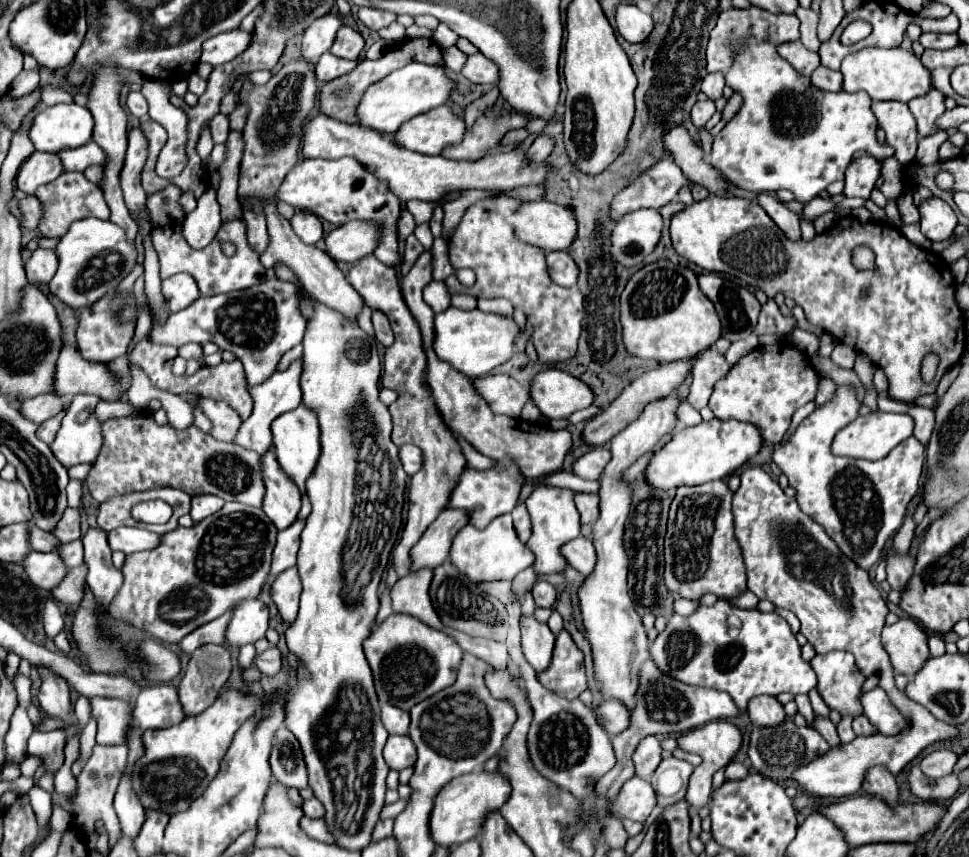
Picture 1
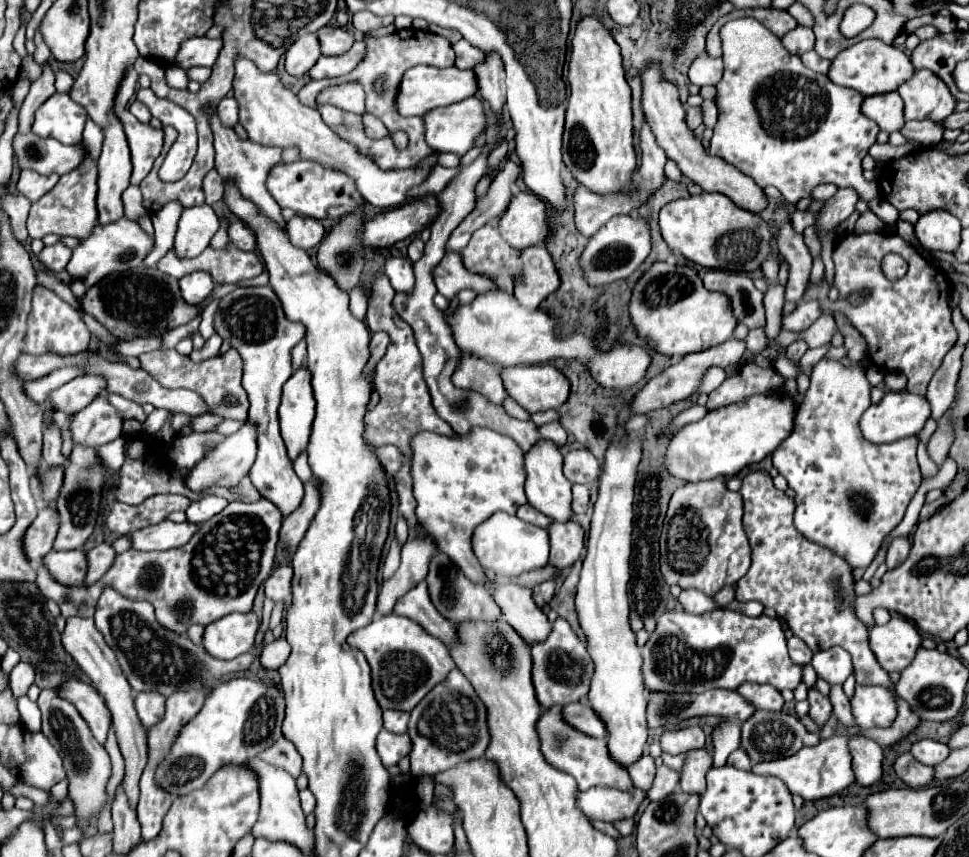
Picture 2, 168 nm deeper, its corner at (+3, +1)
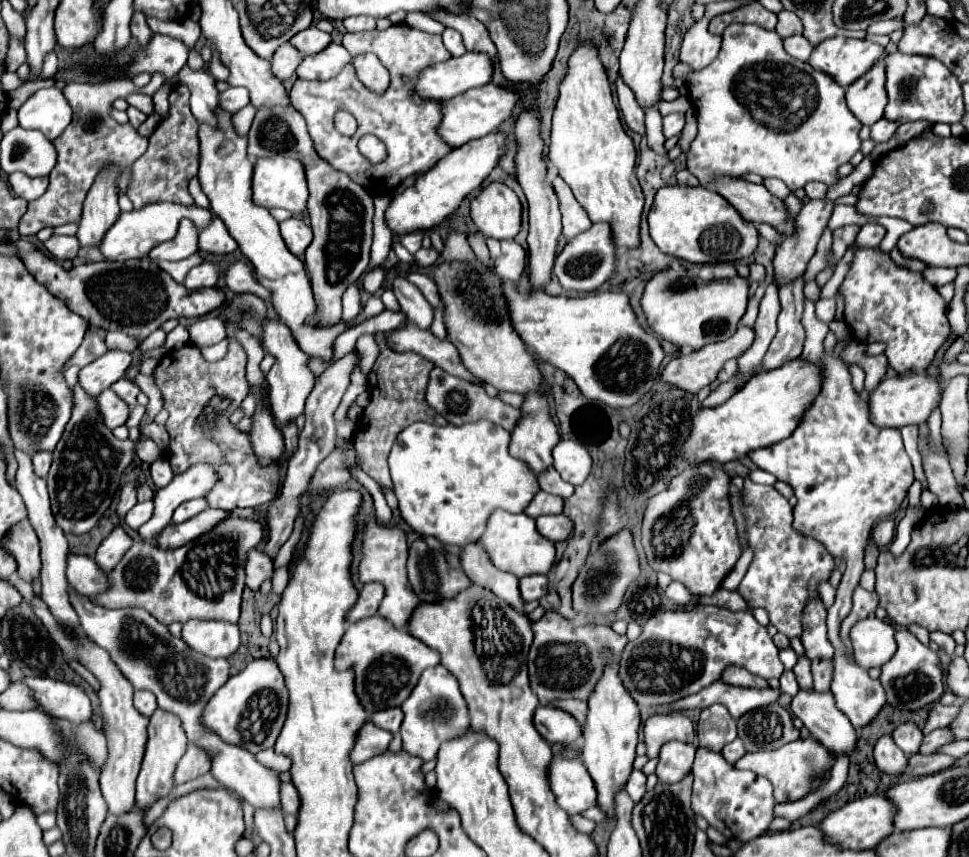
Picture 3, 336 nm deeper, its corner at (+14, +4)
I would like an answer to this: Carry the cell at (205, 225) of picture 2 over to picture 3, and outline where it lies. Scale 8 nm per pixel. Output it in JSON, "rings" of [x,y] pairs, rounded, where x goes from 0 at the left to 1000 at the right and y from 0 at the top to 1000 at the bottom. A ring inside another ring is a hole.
{"rings":[[[190,256],[186,260],[184,274],[178,281],[161,286],[153,295],[153,300],[157,305],[186,305],[196,300],[202,293],[204,293],[204,267],[198,263],[198,258]]]}

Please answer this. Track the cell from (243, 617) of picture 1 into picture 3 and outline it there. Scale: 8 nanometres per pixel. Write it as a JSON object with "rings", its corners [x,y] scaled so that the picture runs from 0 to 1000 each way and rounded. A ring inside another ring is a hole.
{"rings":[[[194,725],[188,732],[188,748],[217,769],[233,769],[248,753],[248,734],[231,725]]]}

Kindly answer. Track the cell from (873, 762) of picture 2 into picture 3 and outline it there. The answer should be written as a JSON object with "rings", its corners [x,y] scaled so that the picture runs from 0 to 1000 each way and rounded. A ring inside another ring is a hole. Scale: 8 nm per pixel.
{"rings":[[[826,804],[817,816],[815,827],[830,844],[836,858],[852,874],[861,874],[863,881],[881,876],[883,853],[877,839],[873,839],[873,834],[863,827],[859,809]]]}

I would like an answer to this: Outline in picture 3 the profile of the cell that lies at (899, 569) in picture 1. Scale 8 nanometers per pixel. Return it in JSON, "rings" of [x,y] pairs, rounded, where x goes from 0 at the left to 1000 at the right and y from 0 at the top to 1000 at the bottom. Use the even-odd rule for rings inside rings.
{"rings":[[[921,603],[908,608],[908,610],[904,610],[904,613],[900,615],[900,629],[902,629],[902,634],[904,634],[906,638],[918,636],[921,627],[923,627],[923,606],[921,606]]]}

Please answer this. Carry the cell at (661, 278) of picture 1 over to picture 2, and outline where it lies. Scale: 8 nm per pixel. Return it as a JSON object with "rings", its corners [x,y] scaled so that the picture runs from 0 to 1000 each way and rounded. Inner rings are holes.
{"rings":[[[692,306],[672,308],[672,313],[655,329],[649,350],[649,369],[659,394],[664,394],[676,411],[695,420],[752,397],[761,380],[748,343],[728,338],[715,310]]]}

